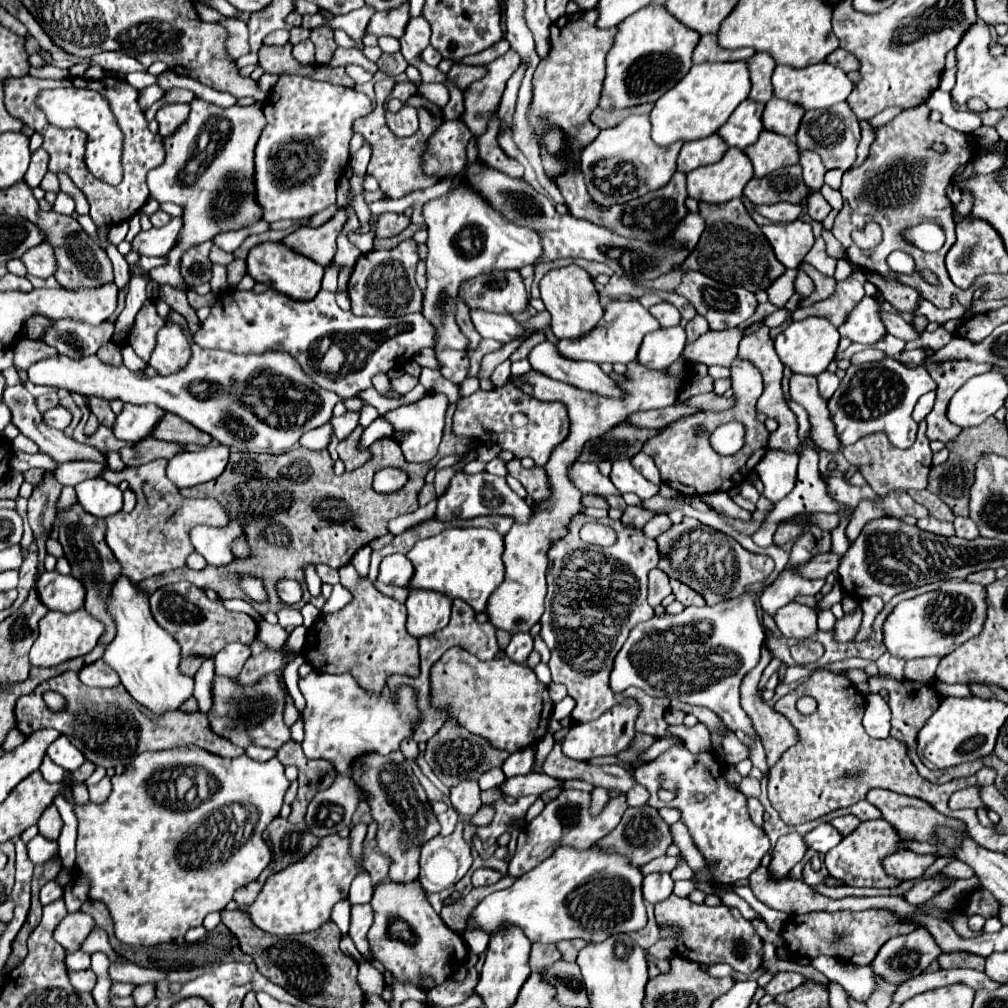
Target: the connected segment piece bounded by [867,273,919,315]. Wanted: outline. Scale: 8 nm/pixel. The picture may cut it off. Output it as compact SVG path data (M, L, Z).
M867 273L867 279L881 291L881 297L887 299L899 313L915 315L919 293L907 285L901 285L897 281L891 281L887 277L881 277L877 273Z

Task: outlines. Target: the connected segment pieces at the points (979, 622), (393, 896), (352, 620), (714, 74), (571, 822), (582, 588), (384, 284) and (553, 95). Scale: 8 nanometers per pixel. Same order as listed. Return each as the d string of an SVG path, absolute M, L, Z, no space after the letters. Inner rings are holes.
M945 581L941 591L931 591L895 605L883 623L883 643L897 659L945 657L981 633L985 621L985 587L967 581Z
M391 879L379 881L371 899L375 921L367 933L371 953L383 967L399 981L421 985L425 977L431 977L437 985L453 977L453 973L467 963L467 945L463 937L451 931L439 913L429 905L427 893L421 881L397 883Z
M351 563L341 573L341 585L355 593L353 601L343 609L327 615L319 615L317 621L307 629L303 645L305 661L323 673L349 673L355 681L373 693L381 693L391 675L419 675L419 653L417 639L405 629L405 605L383 597L369 579L361 579Z
M735 61L735 63L705 63L705 65L693 65L691 71L673 87L669 89L661 99L657 99L653 111L651 111L651 139L657 145L671 145L675 141L695 141L713 135L727 119L729 115L737 109L741 101L747 99L751 89L749 83L749 69L745 61Z
M561 791L557 799L545 805L545 809L519 833L519 843L513 859L509 861L509 875L519 877L527 873L529 869L543 863L547 857L553 855L557 847L573 847L573 849L587 849L595 845L601 837L609 835L621 821L623 813L627 809L625 797L615 797L607 803L607 807L601 811L599 817L589 815L589 793L583 791Z
M577 513L567 525L567 535L551 543L547 559L547 597L539 635L551 649L549 669L553 681L563 683L577 701L577 707L571 713L573 721L595 720L621 701L635 699L641 707L635 730L653 737L669 737L667 723L663 721L663 713L669 709L667 697L651 697L637 687L613 693L609 687L613 659L623 647L629 631L653 617L653 609L647 603L647 573L657 567L659 561L655 539L645 537L641 529L623 527L621 521L609 517L591 519L585 513ZM587 521L609 525L617 533L617 541L611 547L583 543L579 529Z
M407 239L389 251L369 251L363 253L349 279L349 299L351 311L355 315L379 315L379 317L399 317L407 313L421 311L423 293L415 281L415 265L419 261L417 243Z
M579 11L575 15L563 15L557 23L551 25L551 61L541 61L533 75L533 105L531 105L531 123L541 135L539 115L547 115L553 125L573 135L573 139L585 147L597 135L599 127L591 123L591 111L597 107L599 93L605 79L605 55L613 45L613 29L595 29L597 13Z

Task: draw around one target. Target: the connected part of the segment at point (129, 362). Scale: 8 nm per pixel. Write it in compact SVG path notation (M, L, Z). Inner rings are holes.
M127 345L127 347L123 347L123 365L127 367L127 369L131 369L131 371L135 371L135 373L139 373L139 371L143 371L145 367L147 367L147 363L145 361L141 361L141 357L137 357L137 353L133 353L133 349Z

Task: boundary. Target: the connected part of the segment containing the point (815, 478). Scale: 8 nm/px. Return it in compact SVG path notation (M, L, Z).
M803 445L803 455L799 459L799 471L797 471L797 485L795 489L789 493L789 497L785 497L774 504L774 509L769 514L769 517L765 519L765 525L763 529L759 529L757 535L753 535L753 543L759 545L759 547L771 547L773 545L773 533L777 529L777 523L781 519L787 519L787 517L793 517L793 515L799 515L799 513L817 513L817 511L823 511L823 513L837 513L841 503L833 501L827 491L825 491L825 483L819 479L819 469L817 469L817 461L819 461L819 455L805 447Z

